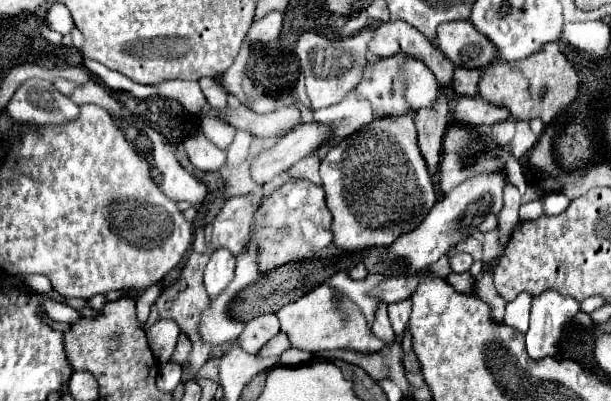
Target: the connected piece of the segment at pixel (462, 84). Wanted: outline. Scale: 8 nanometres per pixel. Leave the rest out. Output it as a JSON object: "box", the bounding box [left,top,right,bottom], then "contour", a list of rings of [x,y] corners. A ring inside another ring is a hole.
{"box":[453,67,481,97],"contour":[[[455,67],[453,73],[453,89],[461,97],[477,97],[477,83],[481,79],[479,69],[465,69],[465,67]]]}

